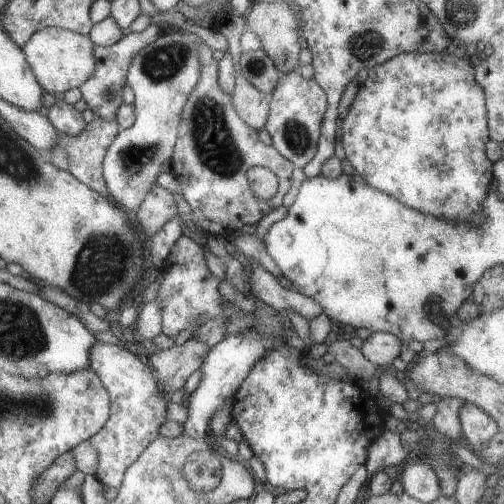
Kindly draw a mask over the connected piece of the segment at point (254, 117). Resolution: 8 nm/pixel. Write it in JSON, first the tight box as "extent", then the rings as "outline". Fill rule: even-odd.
{"extent":[231,65,270,131],"outline":[[[239,65],[235,68],[235,87],[231,94],[232,102],[238,116],[250,128],[257,131],[265,128],[270,109],[269,97],[262,91],[259,91],[245,76],[242,74]]]}

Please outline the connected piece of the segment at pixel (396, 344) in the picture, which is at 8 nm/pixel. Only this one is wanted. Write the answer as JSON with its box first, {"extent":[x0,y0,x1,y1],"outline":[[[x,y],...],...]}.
{"extent":[361,332,406,366],"outline":[[[377,332],[372,334],[365,340],[361,347],[364,356],[375,365],[388,366],[400,356],[405,350],[406,345],[392,333]]]}

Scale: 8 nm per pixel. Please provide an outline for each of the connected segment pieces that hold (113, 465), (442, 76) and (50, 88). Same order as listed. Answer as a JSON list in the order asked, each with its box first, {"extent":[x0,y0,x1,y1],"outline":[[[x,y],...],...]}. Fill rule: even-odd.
[{"extent":[88,341,166,487],"outline":[[[98,341],[90,349],[89,368],[94,371],[111,400],[108,422],[88,441],[98,451],[99,465],[95,476],[106,487],[119,487],[126,469],[142,451],[159,436],[159,428],[166,421],[166,400],[150,366],[140,360],[138,350]]]},{"extent":[340,50,493,225],"outline":[[[447,50],[444,53],[402,53],[371,68],[368,71],[367,80],[360,84],[355,100],[343,119],[342,136],[340,136],[346,158],[354,166],[356,174],[362,176],[368,186],[389,194],[398,202],[422,214],[451,223],[480,225],[483,222],[482,206],[488,194],[488,186],[492,184],[493,162],[486,156],[488,128],[486,128],[485,92],[478,84],[474,70],[476,68],[472,68],[470,62],[464,59],[462,54],[456,56]]]},{"extent":[21,27,95,97],"outline":[[[46,27],[35,32],[21,49],[44,92],[61,97],[70,89],[78,89],[94,74],[94,47],[95,44],[88,35],[58,27]]]}]

